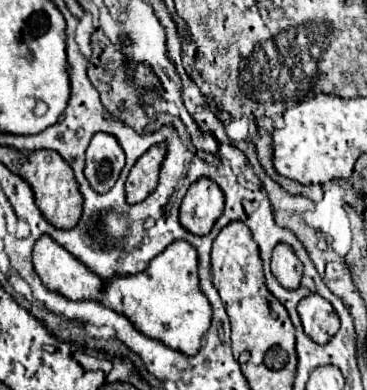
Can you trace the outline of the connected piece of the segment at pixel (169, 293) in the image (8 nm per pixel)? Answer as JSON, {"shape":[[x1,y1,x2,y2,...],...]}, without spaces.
{"shape":[[43,234,33,246,33,266,41,282,71,300,97,300,115,312,125,314,137,330,149,338,161,340,173,350,187,356,197,354,201,348,201,336,211,326,211,304,199,288,197,274,197,250,183,240,171,242,167,250,155,256,147,270,129,276,115,276,103,282,95,272,87,270,71,252,59,246,49,234]]}

